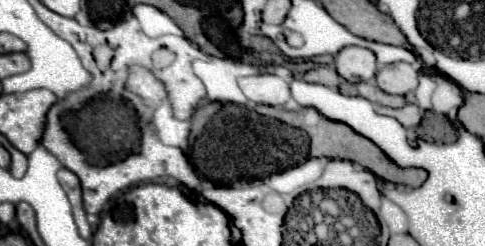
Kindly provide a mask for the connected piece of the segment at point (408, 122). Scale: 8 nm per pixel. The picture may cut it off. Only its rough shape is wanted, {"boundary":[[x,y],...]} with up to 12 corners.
{"boundary":[[375,104],[375,110],[397,118],[405,128],[419,126],[423,110],[415,104],[387,108]]}

